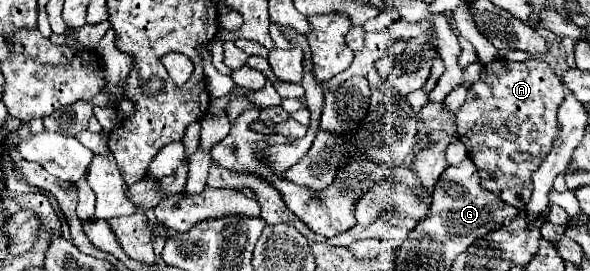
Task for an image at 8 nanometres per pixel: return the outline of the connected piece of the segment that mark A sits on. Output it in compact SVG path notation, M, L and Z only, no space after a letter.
M497 59L491 65L485 65L481 77L475 85L471 85L465 103L457 109L457 137L467 147L469 157L481 175L481 185L517 209L525 209L531 199L531 175L541 165L549 147L553 145L553 137L557 137L557 107L565 95L565 87L561 87L561 79L553 73L553 69L541 59L527 59L523 63L511 63L505 59Z

